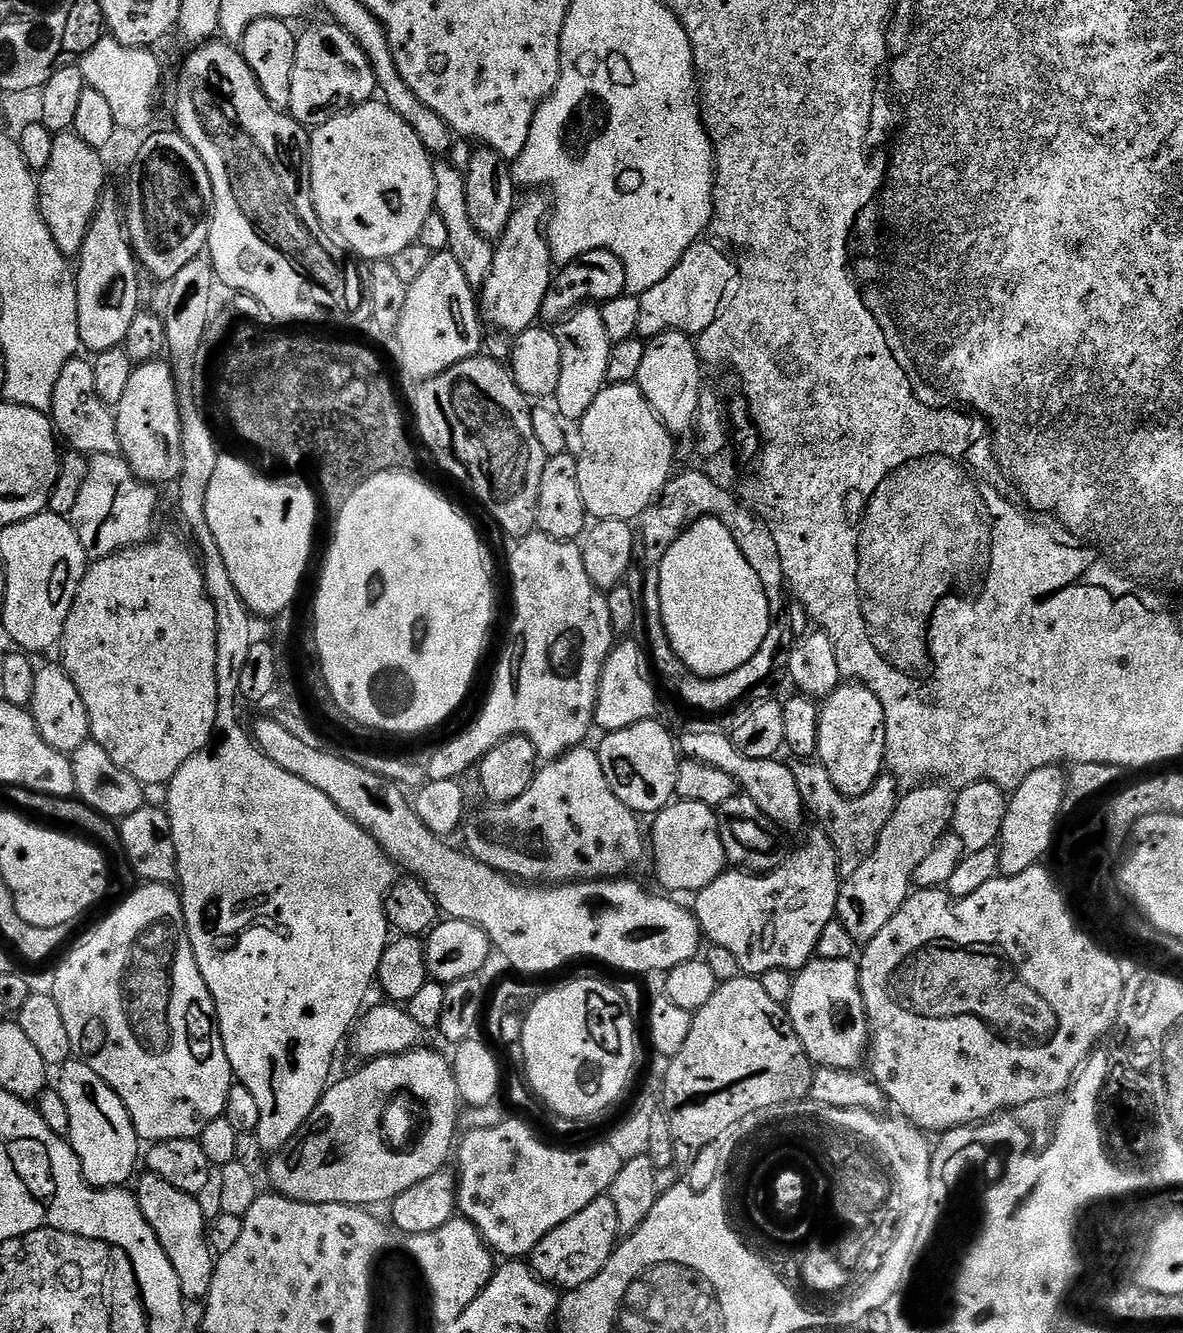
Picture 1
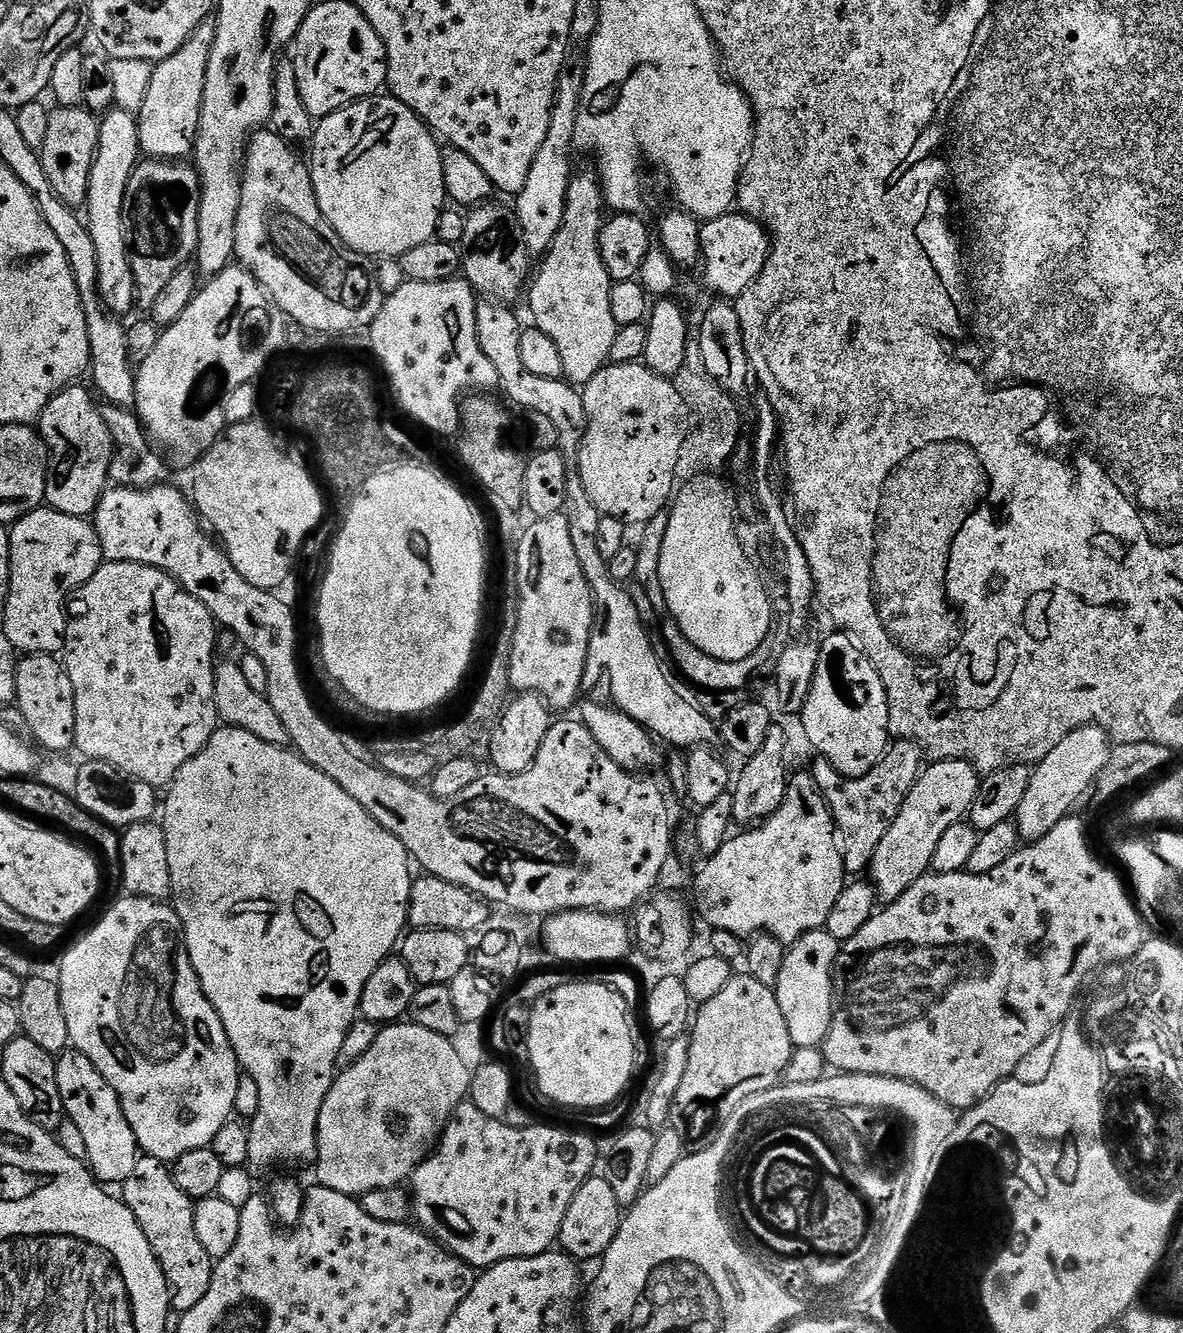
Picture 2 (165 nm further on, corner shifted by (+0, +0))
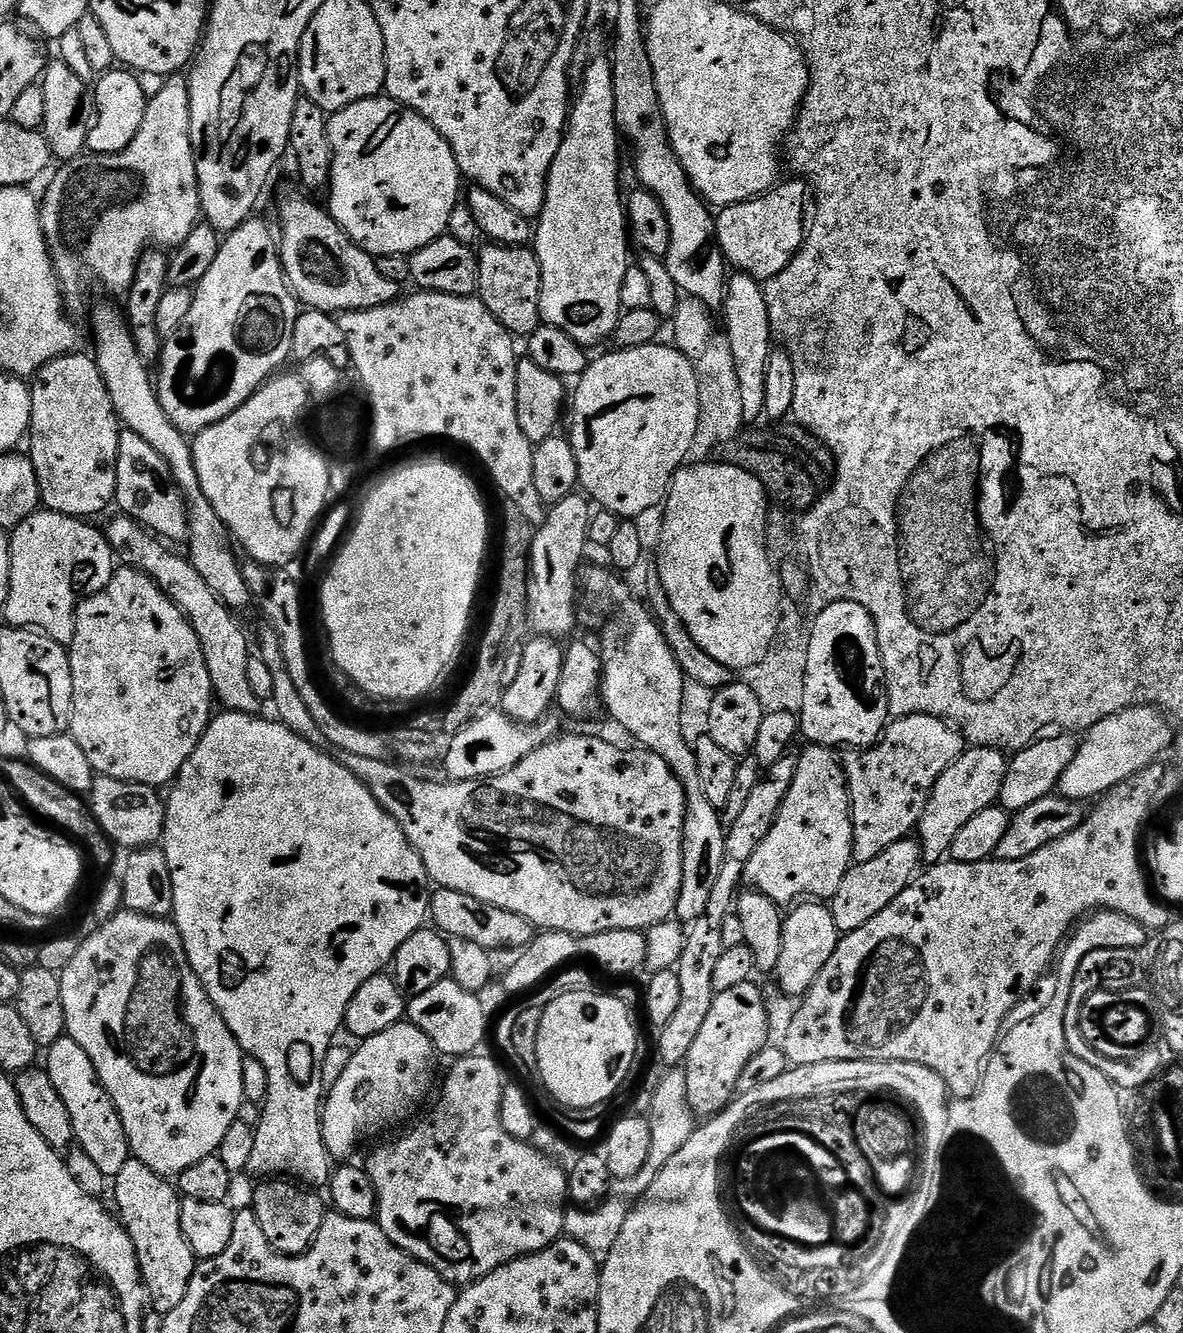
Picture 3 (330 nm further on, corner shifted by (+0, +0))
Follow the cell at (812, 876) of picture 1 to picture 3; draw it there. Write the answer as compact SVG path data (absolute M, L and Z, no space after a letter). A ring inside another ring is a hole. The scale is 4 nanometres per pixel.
M808 746L804 753L799 753L797 776L790 786L780 812L776 816L772 829L765 840L754 850L753 857L744 870L743 883L749 889L760 892L779 906L795 905L805 898L831 898L842 886L848 869L854 861L854 830L852 829L852 804L848 792L848 782L844 768L837 753L830 748Z

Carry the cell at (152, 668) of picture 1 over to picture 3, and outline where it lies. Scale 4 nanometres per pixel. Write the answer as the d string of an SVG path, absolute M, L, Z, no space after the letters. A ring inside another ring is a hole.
M127 566L117 567L113 571L112 579L101 588L104 589L97 596L92 596L89 600L88 597L81 599L76 609L76 633L68 653L74 682L70 735L78 742L78 746L82 746L86 758L90 758L90 766L99 775L109 776L126 784L144 784L148 788L160 790L163 789L163 784L171 785L180 775L182 766L188 761L190 754L194 754L198 742L213 719L214 693L210 682L210 670L206 670L206 658L202 654L198 634L194 634L190 622L180 613L180 607L143 572Z

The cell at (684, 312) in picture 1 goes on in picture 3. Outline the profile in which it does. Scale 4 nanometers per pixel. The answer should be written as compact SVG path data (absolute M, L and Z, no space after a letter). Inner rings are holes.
M792 178L792 181L790 181L789 184L783 184L784 183L781 183L779 186L773 188L771 192L763 196L756 197L755 200L747 200L741 204L731 204L729 208L723 209L723 211L716 216L716 241L718 241L721 250L724 252L725 261L727 261L727 263L731 265L737 273L744 273L748 276L752 276L753 279L759 282L773 280L775 276L782 274L782 272L790 266L792 259L795 258L801 246L804 244L804 238L806 235L806 216L804 220L804 188L806 192L805 181L800 178Z

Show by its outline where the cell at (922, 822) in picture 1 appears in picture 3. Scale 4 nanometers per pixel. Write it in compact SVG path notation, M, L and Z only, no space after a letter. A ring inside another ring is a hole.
M972 746L946 770L946 774L942 774L932 791L918 829L918 843L925 861L940 862L951 853L952 843L960 831L974 817L999 801L1007 773L1008 760L1005 753L993 748Z

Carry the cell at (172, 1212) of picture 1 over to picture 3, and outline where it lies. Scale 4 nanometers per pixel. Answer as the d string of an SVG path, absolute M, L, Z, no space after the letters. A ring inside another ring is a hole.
M135 1158L128 1159L126 1166L122 1166L114 1178L114 1196L116 1192L116 1204L120 1207L119 1219L134 1242L144 1291L148 1293L151 1307L156 1307L160 1314L183 1308L184 1300L197 1279L198 1257L190 1242L186 1242L186 1234L182 1234L182 1196L172 1189L172 1184L171 1179L154 1174L154 1170Z

